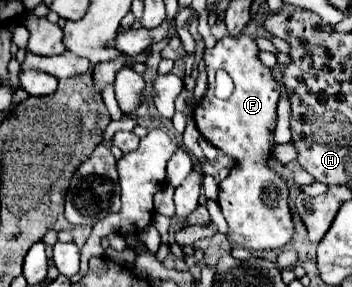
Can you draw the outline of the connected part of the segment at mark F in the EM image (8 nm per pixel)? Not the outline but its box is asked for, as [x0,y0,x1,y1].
[193,36,293,252]

